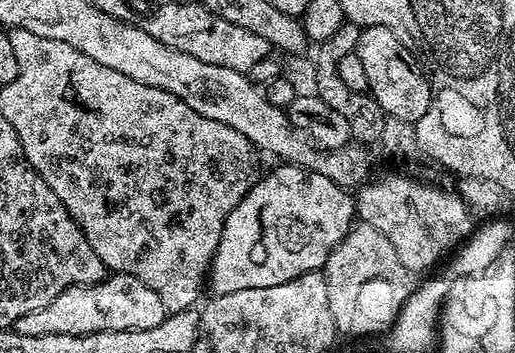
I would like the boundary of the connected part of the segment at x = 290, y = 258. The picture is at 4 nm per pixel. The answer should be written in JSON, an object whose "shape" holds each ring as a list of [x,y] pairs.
{"shape":[[[279,164],[276,170],[271,170],[262,175],[258,182],[249,188],[249,192],[242,200],[229,212],[229,216],[223,225],[221,240],[215,249],[215,259],[211,261],[209,271],[209,286],[215,294],[228,294],[229,292],[241,292],[245,288],[273,288],[273,284],[285,284],[289,280],[297,280],[297,276],[305,276],[322,271],[323,266],[329,260],[333,248],[351,231],[353,223],[356,221],[355,200],[354,197],[344,187],[333,184],[333,180],[325,180],[317,172],[307,170],[303,166],[293,166],[290,164]]]}

